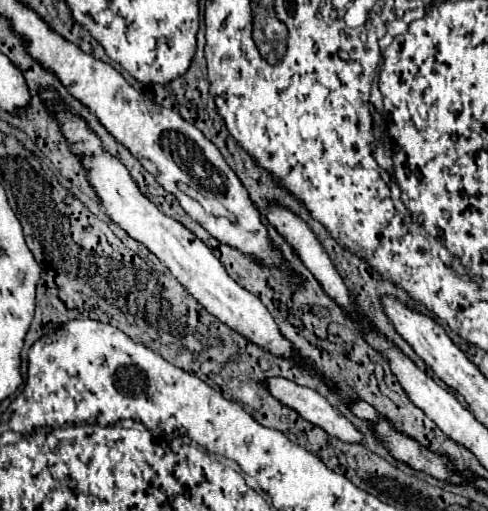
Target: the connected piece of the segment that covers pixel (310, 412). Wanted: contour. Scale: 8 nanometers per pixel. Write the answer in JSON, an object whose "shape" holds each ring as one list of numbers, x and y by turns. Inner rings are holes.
{"shape":[[280,377,268,379,268,389,276,399,298,411,306,421,318,425,332,437,338,437,346,443,362,443,362,433,342,413,338,413,318,391]]}

